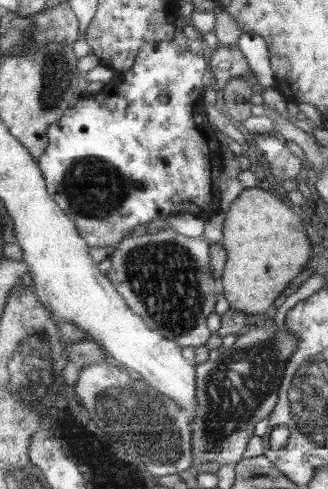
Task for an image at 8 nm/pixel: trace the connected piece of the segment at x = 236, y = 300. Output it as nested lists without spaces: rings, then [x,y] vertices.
[[[260,187],[244,188],[233,200],[223,222],[223,245],[227,250],[226,270],[223,276],[224,294],[230,301],[231,308],[252,314],[266,314],[268,308],[274,304],[274,300],[282,294],[282,290],[294,280],[308,260],[312,258],[312,244],[304,229],[305,219],[303,215],[292,205],[284,204],[280,198],[270,191]]]

